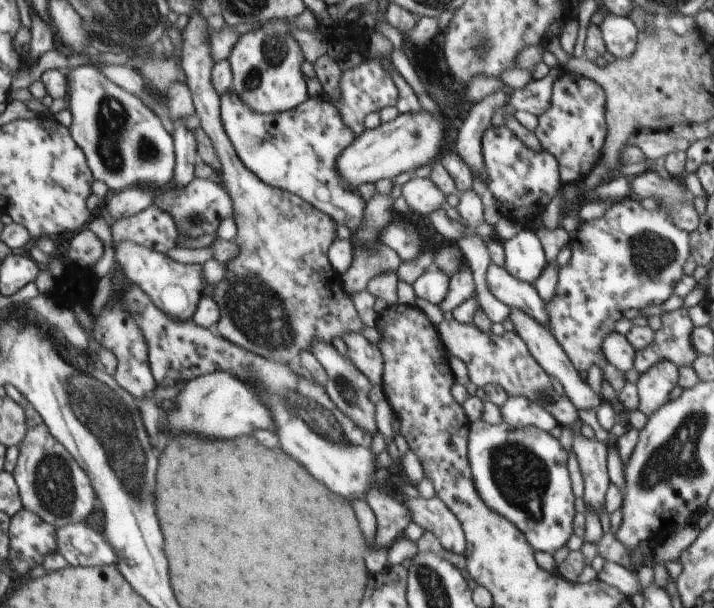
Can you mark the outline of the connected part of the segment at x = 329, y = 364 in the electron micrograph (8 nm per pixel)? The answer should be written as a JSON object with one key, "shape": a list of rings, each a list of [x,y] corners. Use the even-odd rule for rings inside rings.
{"shape":[[[313,341],[310,352],[320,361],[328,374],[328,383],[325,386],[333,403],[349,418],[357,427],[364,429],[370,436],[378,431],[374,412],[376,405],[370,401],[368,392],[373,384],[358,370],[350,360],[343,358],[330,343]]]}

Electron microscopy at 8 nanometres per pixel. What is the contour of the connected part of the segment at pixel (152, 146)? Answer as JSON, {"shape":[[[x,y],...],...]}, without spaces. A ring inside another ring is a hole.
{"shape":[[[84,64],[68,70],[68,92],[73,139],[85,149],[89,168],[96,180],[108,186],[109,192],[124,191],[133,186],[162,190],[170,184],[174,172],[174,145],[172,136],[164,130],[160,119],[146,108],[142,100],[130,91],[114,84],[101,68]]]}

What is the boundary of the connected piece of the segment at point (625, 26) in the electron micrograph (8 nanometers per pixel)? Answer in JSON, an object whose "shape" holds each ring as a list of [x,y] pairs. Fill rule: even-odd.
{"shape":[[[606,16],[600,28],[610,54],[624,60],[634,54],[639,31],[628,17]]]}

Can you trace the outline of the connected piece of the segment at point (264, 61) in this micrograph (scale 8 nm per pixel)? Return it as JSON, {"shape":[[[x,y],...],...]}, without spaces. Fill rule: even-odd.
{"shape":[[[272,19],[250,32],[239,36],[232,54],[227,58],[233,72],[232,90],[256,112],[262,114],[278,114],[296,108],[310,97],[306,88],[303,65],[306,63],[302,49],[294,35],[290,32],[291,20]]]}

